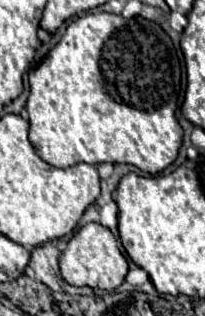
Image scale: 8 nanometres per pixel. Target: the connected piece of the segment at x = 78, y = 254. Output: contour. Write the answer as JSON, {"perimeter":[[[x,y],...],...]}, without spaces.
{"perimeter":[[[84,224],[70,240],[66,250],[60,254],[60,272],[62,278],[72,286],[90,286],[90,288],[102,288],[102,290],[114,290],[118,288],[126,274],[128,274],[128,262],[124,254],[118,248],[118,240],[114,234],[104,228],[102,224]]]}

